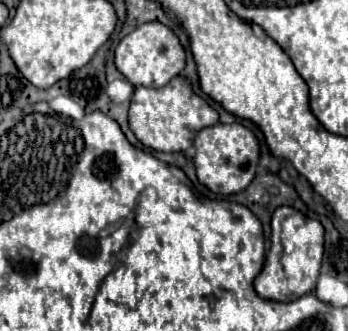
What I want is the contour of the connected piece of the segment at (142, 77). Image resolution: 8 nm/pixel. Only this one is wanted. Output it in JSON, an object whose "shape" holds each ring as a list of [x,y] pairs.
{"shape":[[[146,22],[124,36],[116,48],[116,68],[134,84],[134,86],[166,86],[174,76],[178,76],[186,66],[186,52],[178,36],[162,22]]]}

